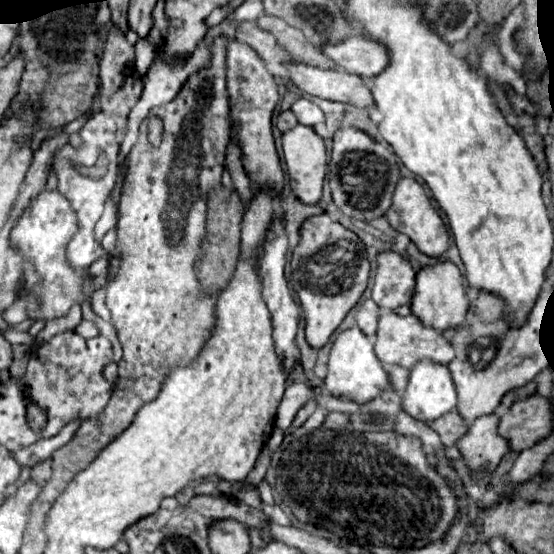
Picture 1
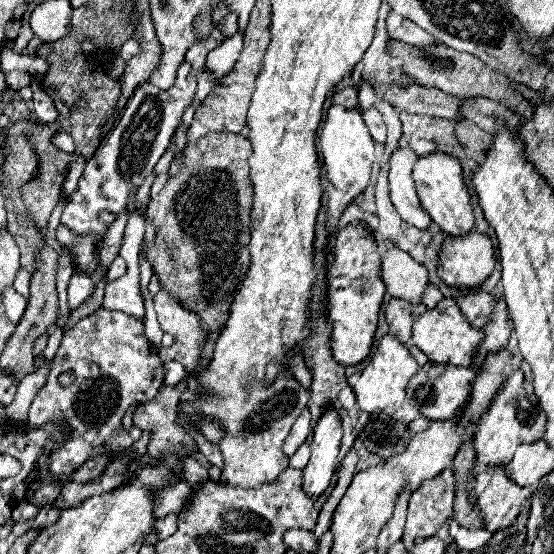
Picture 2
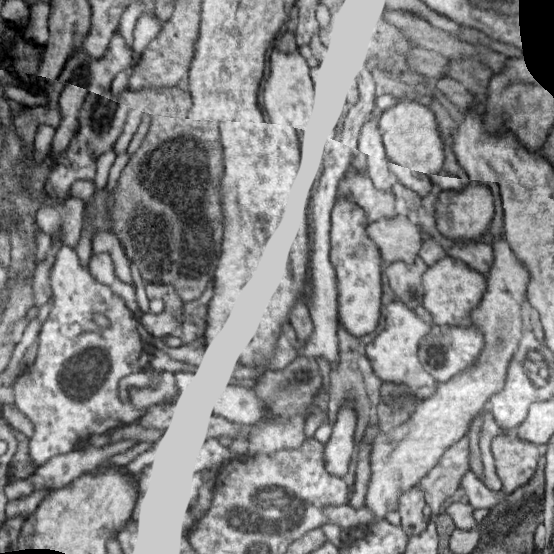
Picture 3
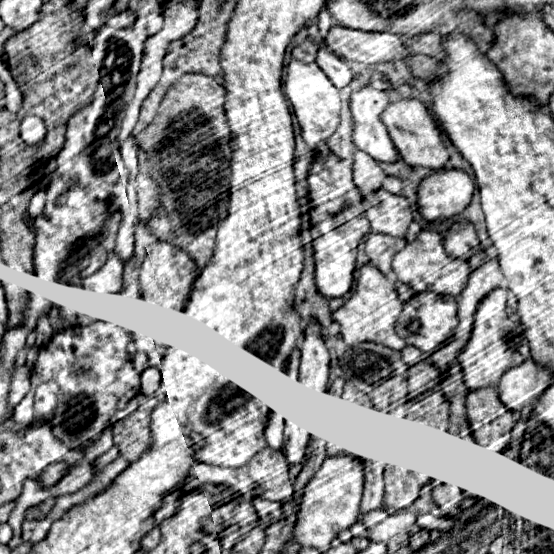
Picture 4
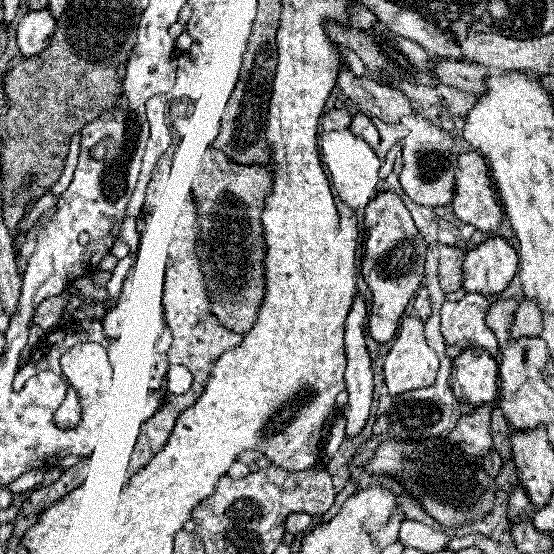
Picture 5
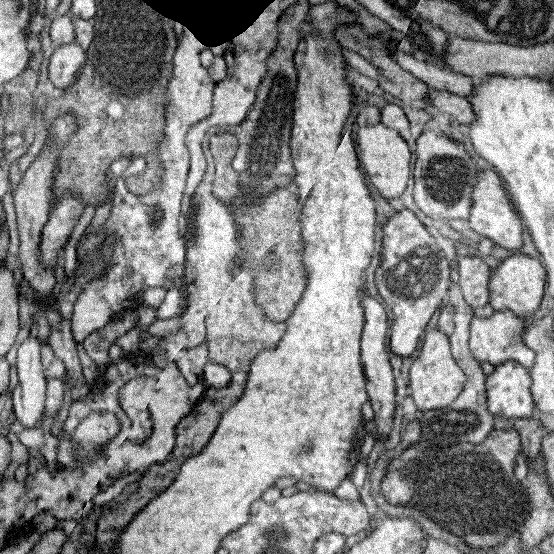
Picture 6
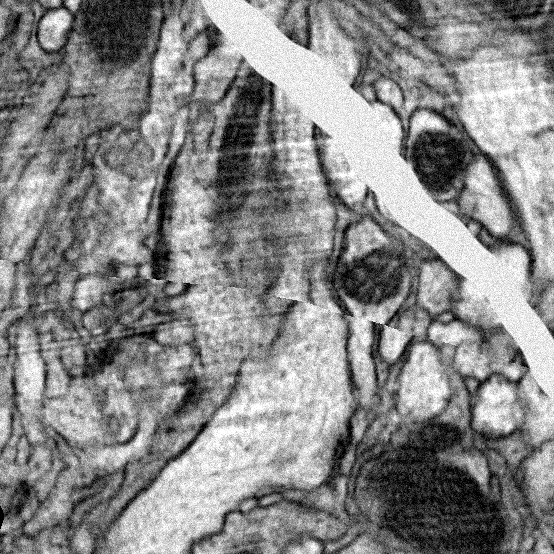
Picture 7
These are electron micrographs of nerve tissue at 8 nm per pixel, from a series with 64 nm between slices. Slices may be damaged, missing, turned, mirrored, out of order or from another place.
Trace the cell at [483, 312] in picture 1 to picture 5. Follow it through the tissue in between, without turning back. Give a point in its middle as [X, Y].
[528, 322]

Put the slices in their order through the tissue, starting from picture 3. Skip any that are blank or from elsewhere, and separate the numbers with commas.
3, 2, 4, 5, 6, 7, 1

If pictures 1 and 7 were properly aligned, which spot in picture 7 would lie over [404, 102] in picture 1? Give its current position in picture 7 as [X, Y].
[479, 85]

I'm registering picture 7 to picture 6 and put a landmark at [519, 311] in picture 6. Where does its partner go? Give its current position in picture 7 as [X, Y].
[478, 318]

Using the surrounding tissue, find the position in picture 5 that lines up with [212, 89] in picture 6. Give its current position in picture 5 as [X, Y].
[174, 60]

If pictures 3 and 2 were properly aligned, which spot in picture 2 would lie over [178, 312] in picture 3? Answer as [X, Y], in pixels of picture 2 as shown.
[193, 344]

